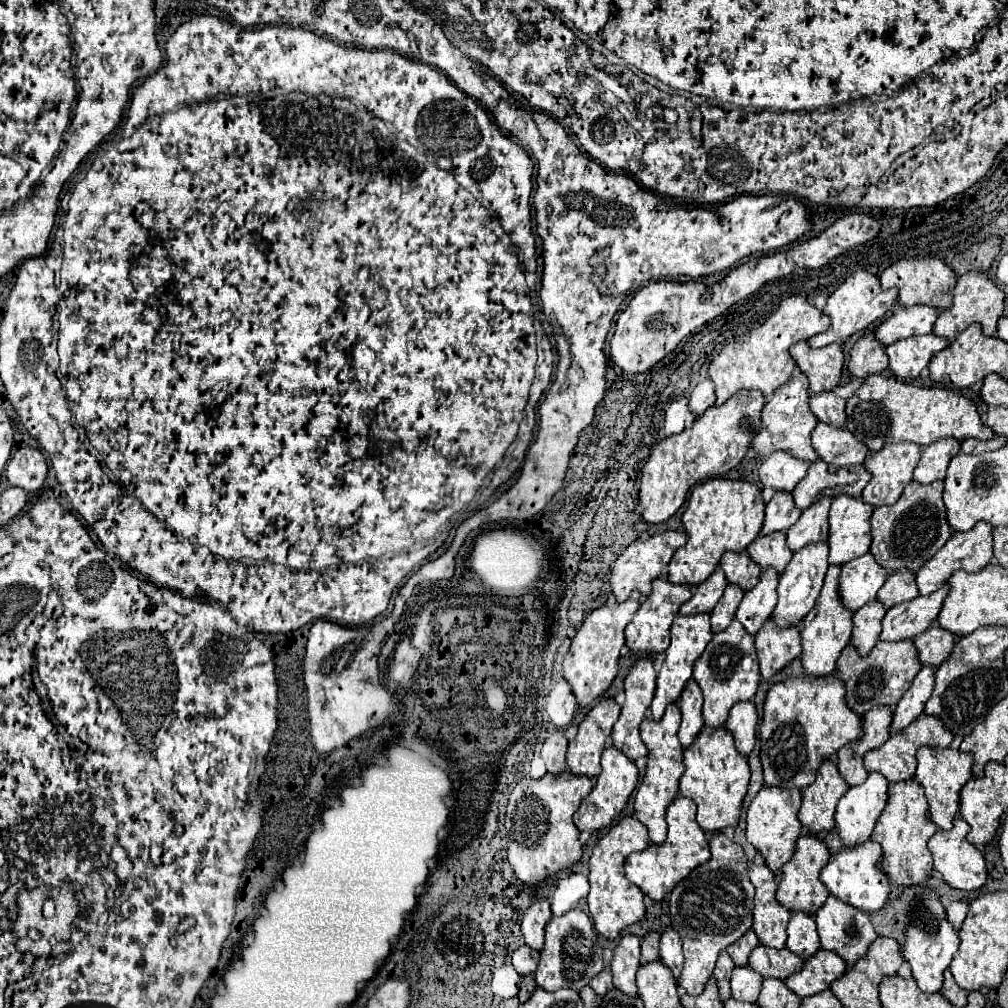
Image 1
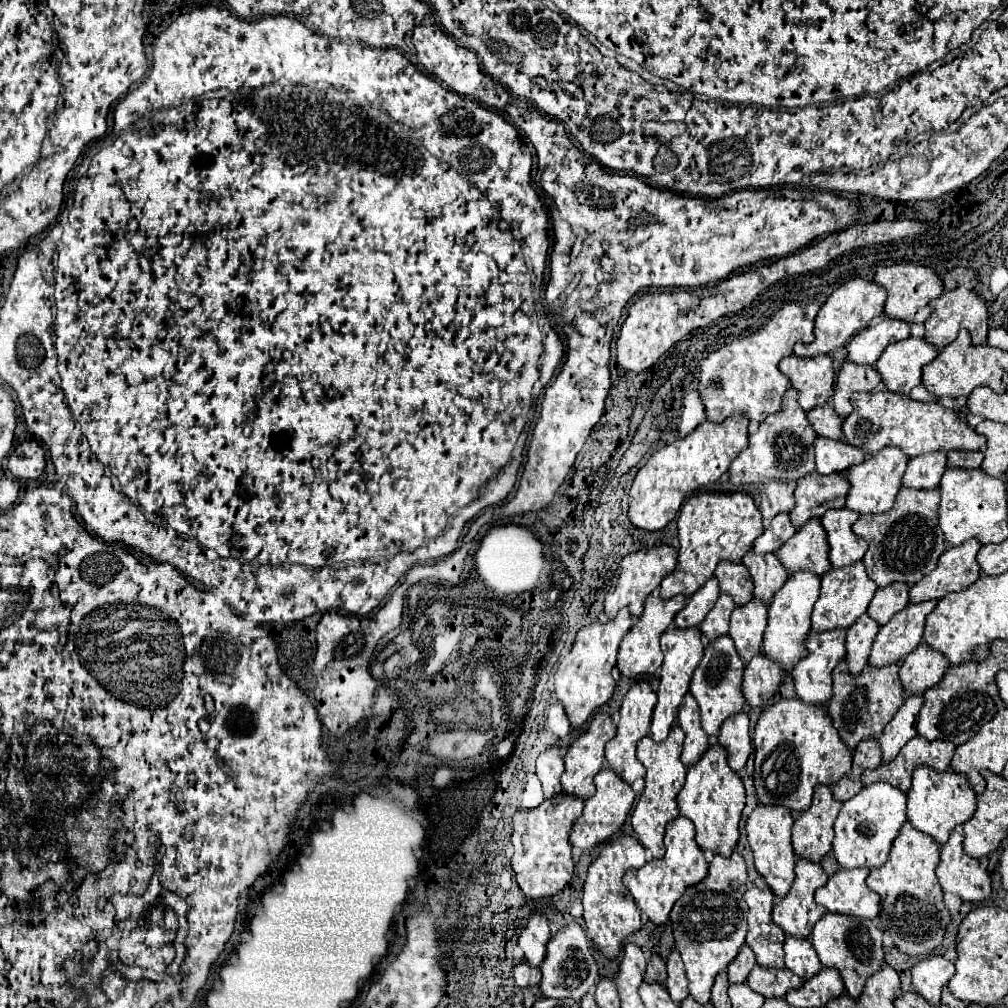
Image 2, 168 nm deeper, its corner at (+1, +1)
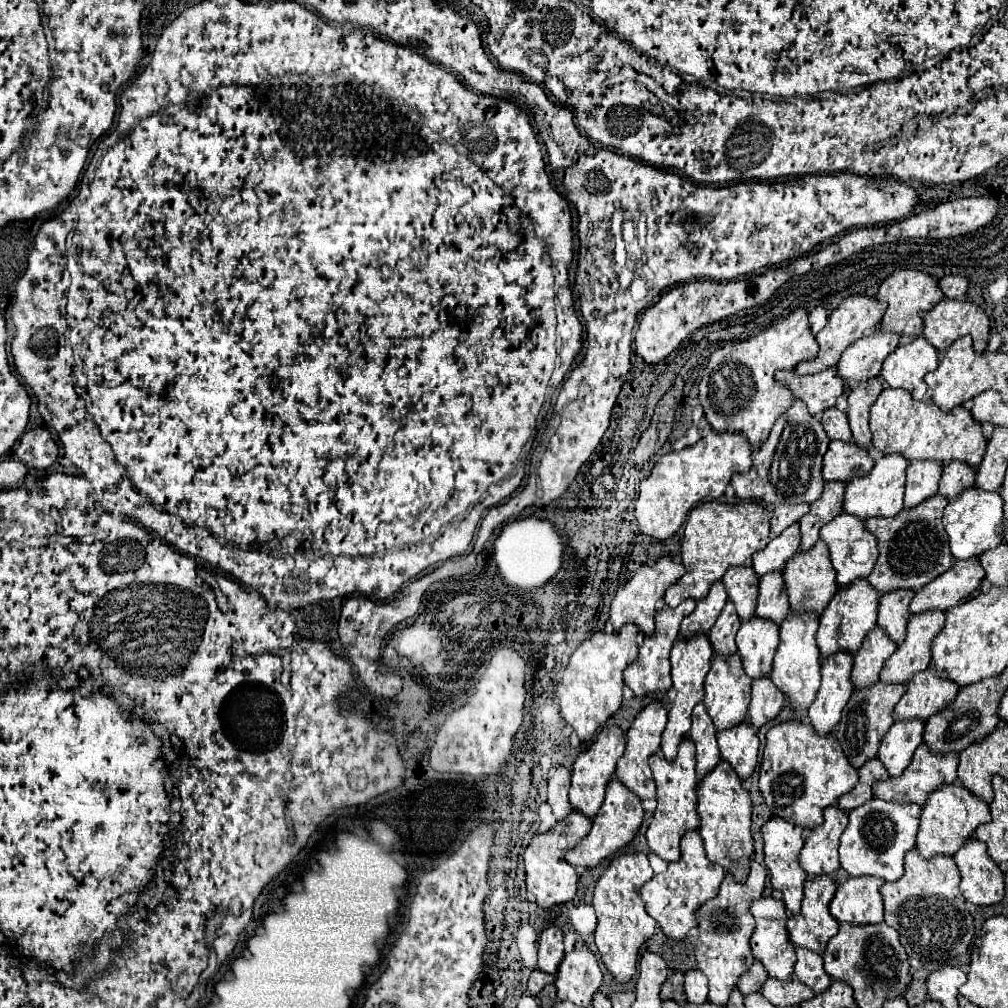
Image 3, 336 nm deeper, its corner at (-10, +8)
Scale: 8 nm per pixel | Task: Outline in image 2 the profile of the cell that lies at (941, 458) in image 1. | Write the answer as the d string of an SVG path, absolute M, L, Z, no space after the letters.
M923 454L923 458L911 458L903 476L903 486L909 488L937 488L943 472L947 470L945 454Z

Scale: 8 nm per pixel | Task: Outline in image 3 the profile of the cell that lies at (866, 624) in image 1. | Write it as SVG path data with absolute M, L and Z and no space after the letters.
M876 625L870 631L870 635L864 639L860 651L854 655L854 667L852 667L854 689L862 689L878 683L880 669L884 667L886 659L896 651L896 645L880 629L882 627Z

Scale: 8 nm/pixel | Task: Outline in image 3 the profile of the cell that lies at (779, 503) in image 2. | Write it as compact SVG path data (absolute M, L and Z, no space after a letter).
M802 503L802 505L778 505L774 509L772 515L772 535L780 535L786 527L790 527L792 523L798 523L806 513L808 513L810 505Z

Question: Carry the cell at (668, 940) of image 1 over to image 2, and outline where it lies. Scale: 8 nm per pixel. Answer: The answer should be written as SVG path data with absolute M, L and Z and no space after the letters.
M673 948L669 958L667 958L667 982L665 982L673 1002L681 1002L683 998L689 996L689 988L687 988L687 978L685 978L685 970L683 970L683 960L681 954Z

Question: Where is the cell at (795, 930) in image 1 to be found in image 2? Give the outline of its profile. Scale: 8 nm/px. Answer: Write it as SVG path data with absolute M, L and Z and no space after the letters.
M785 938L785 966L799 974L803 980L811 978L813 974L817 974L821 970L821 962L819 956L815 954L809 938Z

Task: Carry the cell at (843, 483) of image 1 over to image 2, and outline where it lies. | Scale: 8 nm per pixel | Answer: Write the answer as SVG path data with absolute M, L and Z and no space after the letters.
M819 472L799 478L795 488L795 508L789 518L795 528L801 528L809 518L821 518L829 508L843 508L849 492L849 482L845 474L823 476Z

